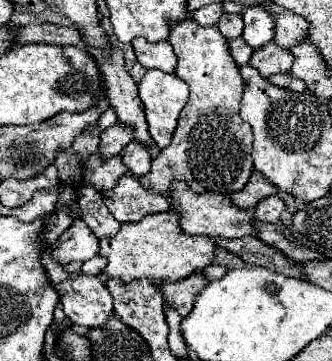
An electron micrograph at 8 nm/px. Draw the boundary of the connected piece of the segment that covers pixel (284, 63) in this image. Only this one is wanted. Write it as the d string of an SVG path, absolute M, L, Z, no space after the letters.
M266 43L264 47L256 49L250 59L250 65L256 67L262 77L290 71L292 63L294 63L294 55L276 43Z

